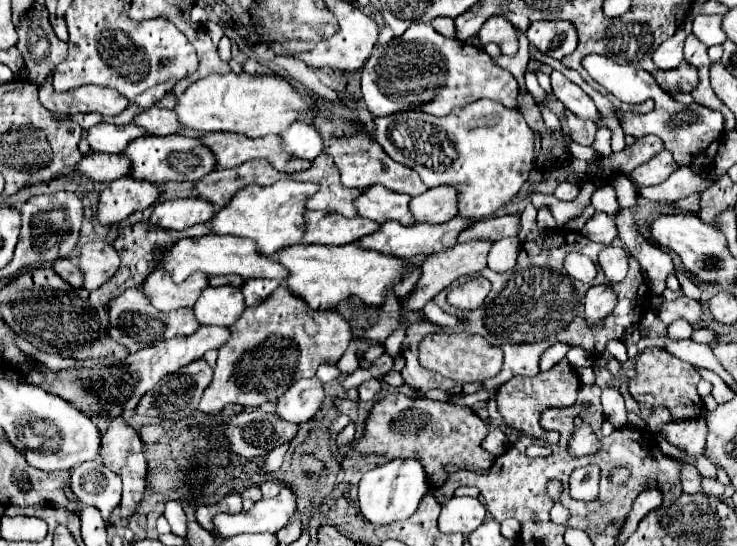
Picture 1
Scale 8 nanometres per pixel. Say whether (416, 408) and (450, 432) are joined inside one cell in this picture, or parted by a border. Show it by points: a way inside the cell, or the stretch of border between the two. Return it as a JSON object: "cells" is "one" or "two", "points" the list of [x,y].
{"cells":"one","points":[[436,413]]}

